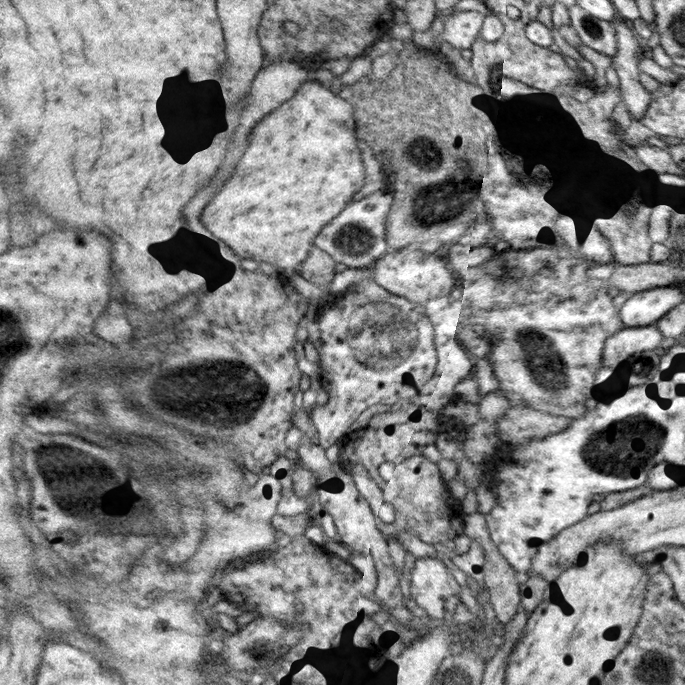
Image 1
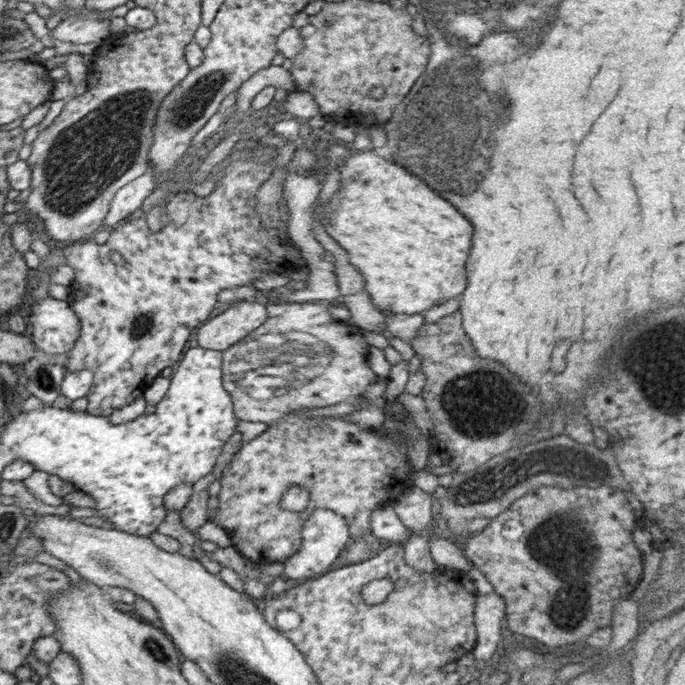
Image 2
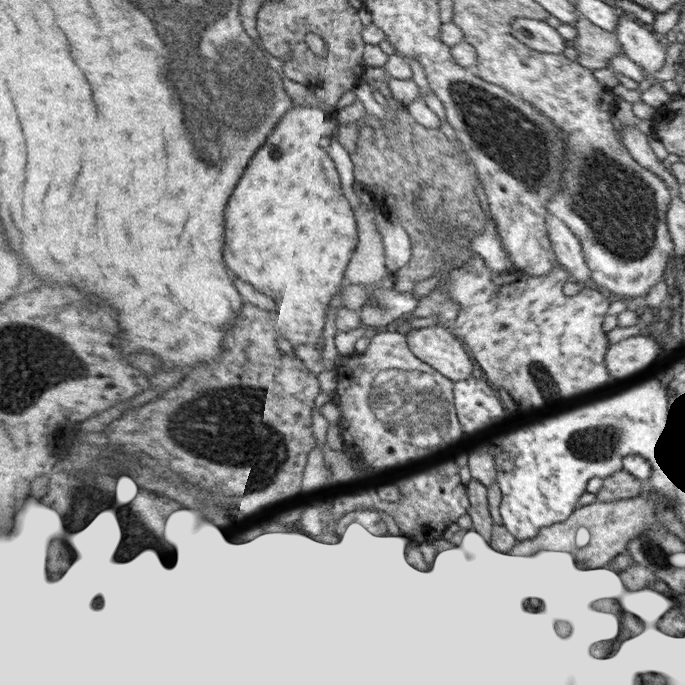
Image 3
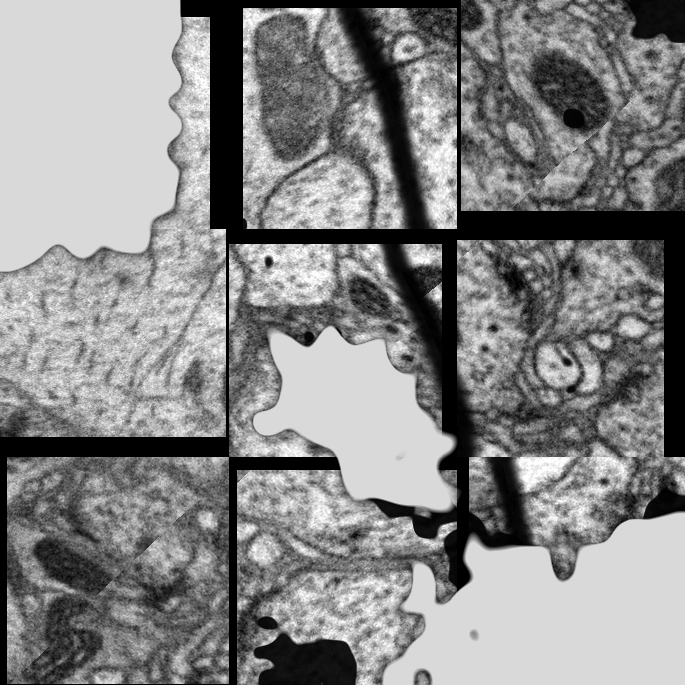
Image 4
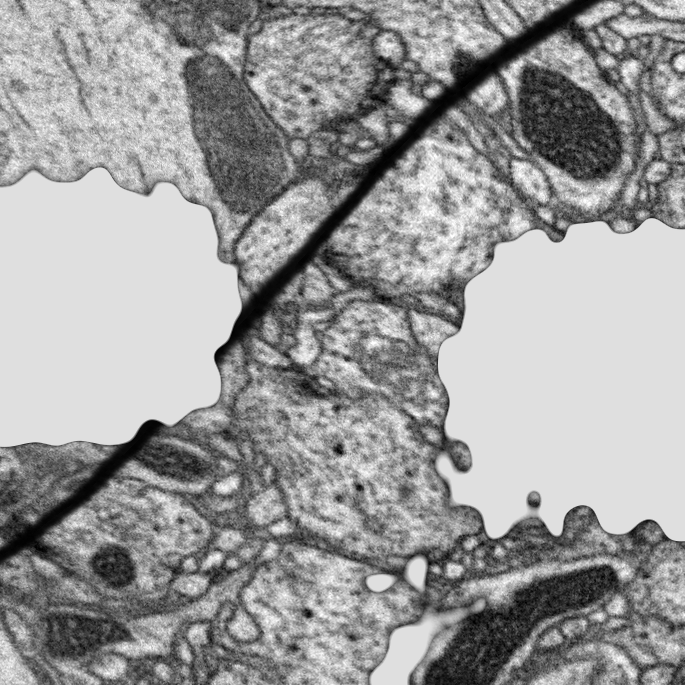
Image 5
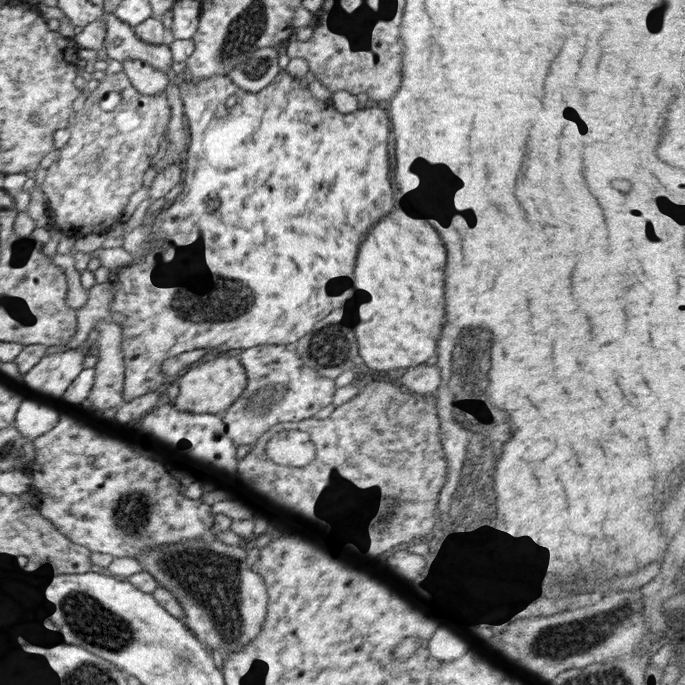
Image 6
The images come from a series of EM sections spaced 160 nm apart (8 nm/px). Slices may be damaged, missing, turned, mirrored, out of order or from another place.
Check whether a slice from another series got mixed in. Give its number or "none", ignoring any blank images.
none

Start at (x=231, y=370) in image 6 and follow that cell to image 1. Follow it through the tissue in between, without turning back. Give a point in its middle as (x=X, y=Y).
(x=414, y=275)

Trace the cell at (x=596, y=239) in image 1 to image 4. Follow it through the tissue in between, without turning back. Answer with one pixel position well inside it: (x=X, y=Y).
(x=519, y=138)

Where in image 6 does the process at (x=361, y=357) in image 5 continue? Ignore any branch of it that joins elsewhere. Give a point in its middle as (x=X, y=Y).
(x=264, y=404)

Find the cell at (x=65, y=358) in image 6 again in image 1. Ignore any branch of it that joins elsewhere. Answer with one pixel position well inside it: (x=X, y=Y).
(x=646, y=307)

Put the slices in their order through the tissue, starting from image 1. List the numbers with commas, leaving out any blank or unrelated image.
1, 3, 2, 5, 4, 6

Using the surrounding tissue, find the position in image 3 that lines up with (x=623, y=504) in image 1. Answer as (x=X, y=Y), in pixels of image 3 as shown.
(x=607, y=496)

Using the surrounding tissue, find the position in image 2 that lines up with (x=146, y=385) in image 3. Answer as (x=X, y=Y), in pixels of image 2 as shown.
(x=556, y=376)

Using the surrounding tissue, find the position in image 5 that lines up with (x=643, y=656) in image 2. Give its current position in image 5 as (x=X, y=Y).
(x=32, y=617)

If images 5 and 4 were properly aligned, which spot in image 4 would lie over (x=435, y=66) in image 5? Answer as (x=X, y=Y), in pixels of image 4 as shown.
(x=408, y=28)

